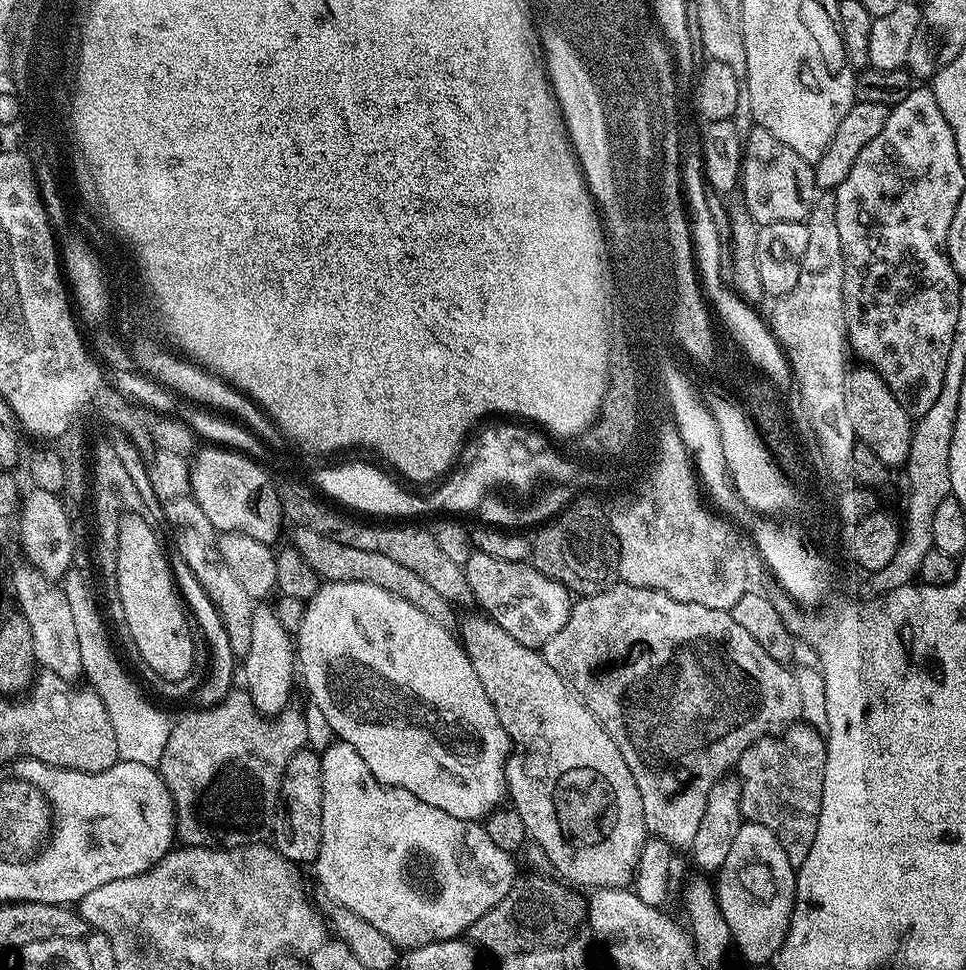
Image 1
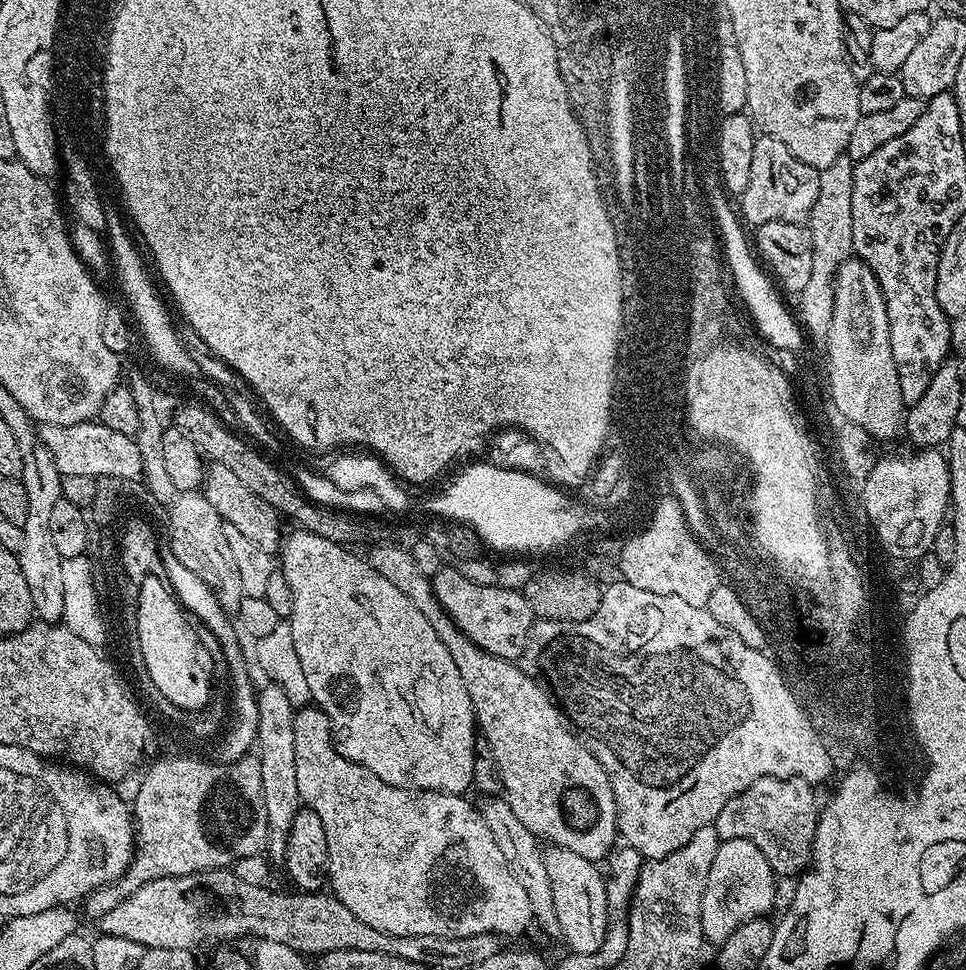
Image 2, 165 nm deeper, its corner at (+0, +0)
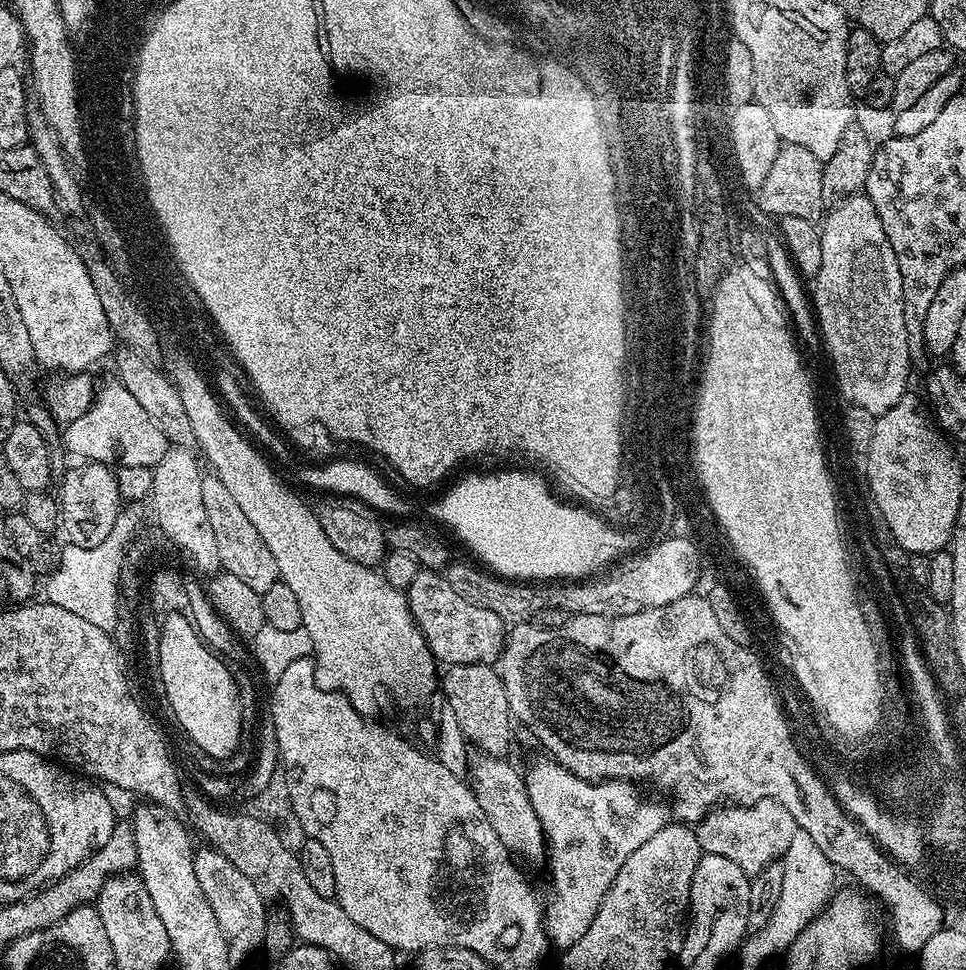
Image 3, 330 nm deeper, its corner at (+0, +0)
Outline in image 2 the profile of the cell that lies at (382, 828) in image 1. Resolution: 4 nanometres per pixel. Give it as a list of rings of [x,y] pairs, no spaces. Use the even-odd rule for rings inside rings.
[[[315,706],[301,708],[294,718],[295,735],[295,769],[298,778],[298,790],[301,801],[312,808],[322,818],[322,826],[326,826],[326,846],[330,846],[330,866],[328,867],[328,884],[331,895],[336,896],[354,914],[354,918],[362,918],[366,926],[374,926],[391,936],[469,936],[470,934],[486,934],[494,932],[501,938],[516,936],[520,928],[533,927],[530,897],[514,876],[514,870],[503,857],[498,842],[487,830],[481,809],[476,804],[464,800],[463,795],[450,792],[418,792],[414,788],[390,786],[378,778],[378,774],[370,774],[366,766],[347,760],[334,743],[334,729],[328,716],[322,709]]]

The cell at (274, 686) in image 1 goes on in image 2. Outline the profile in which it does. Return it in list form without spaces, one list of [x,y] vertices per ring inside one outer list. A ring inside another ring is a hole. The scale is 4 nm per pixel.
[[[266,684],[266,687],[259,689],[257,693],[259,726],[257,733],[256,754],[258,758],[256,767],[262,773],[262,786],[266,800],[267,824],[268,824],[268,846],[266,854],[273,863],[283,863],[288,850],[288,840],[290,828],[293,825],[294,818],[300,812],[302,801],[300,791],[298,790],[297,771],[295,769],[295,735],[294,735],[294,718],[296,709],[282,691],[279,685]]]

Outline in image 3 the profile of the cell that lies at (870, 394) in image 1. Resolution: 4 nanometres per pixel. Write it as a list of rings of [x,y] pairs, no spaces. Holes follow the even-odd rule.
[[[863,194],[843,197],[840,204],[820,228],[822,238],[822,270],[810,284],[810,300],[814,305],[814,315],[818,321],[818,336],[824,340],[828,351],[827,359],[834,364],[834,371],[847,396],[867,408],[870,415],[881,416],[898,398],[909,391],[908,388],[908,335],[906,334],[906,314],[902,310],[902,270],[898,270],[898,258],[894,258],[894,248],[878,222],[878,212],[870,198]]]

